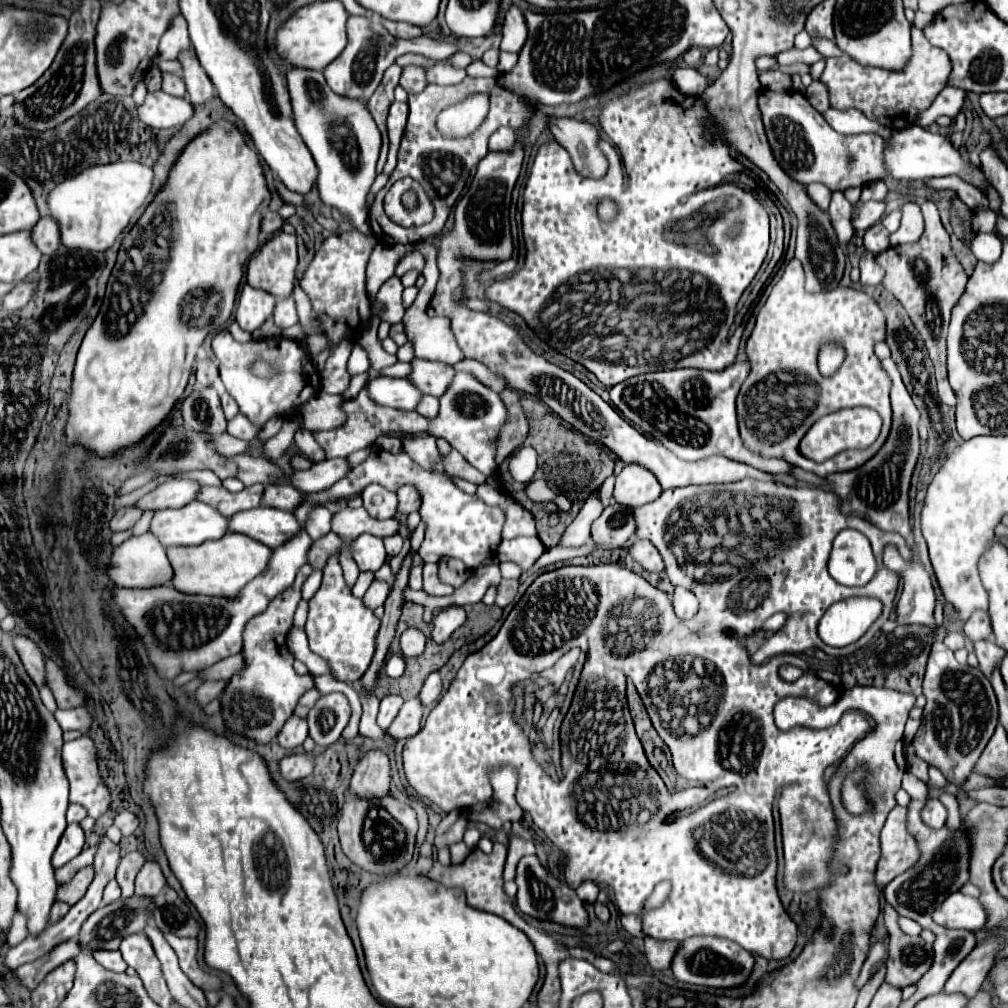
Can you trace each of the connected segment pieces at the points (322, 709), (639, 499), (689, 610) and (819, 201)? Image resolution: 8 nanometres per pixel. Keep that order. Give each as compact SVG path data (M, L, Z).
M328 693L320 697L308 713L308 729L314 743L318 747L328 747L338 741L350 713L352 709L344 693Z
M626 465L616 475L616 485L612 491L612 501L618 505L638 507L654 501L662 493L656 477L640 465Z
M676 587L672 595L672 605L674 605L674 613L680 619L692 619L698 613L698 599L694 597L694 593L690 593L684 587Z
M812 183L812 185L808 187L808 197L810 197L824 213L828 213L828 205L830 205L830 197L832 197L832 193L830 193L828 187L824 187L822 183Z

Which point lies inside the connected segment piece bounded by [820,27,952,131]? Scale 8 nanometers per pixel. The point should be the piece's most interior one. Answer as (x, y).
(893, 98)

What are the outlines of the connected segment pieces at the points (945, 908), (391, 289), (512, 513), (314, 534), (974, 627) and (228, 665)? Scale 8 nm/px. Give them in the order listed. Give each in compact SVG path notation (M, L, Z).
M958 891L952 893L938 909L934 909L932 921L946 929L978 931L986 923L986 911L978 899L966 897Z
M392 275L390 279L384 281L384 285L378 291L378 301L382 303L382 313L380 319L388 321L388 323L400 323L402 315L404 315L404 305L402 305L402 293L404 287L400 277Z
M522 505L520 509L502 509L504 511L504 529L502 529L502 537L504 539L512 539L518 535L536 535L536 529L532 527L530 521L530 511L526 511Z
M320 507L320 509L312 511L310 523L308 523L308 535L314 541L320 539L320 537L324 537L330 531L330 519L332 519L332 513L326 507Z
M974 611L970 619L964 623L964 633L970 641L980 641L980 639L992 639L992 627L990 627L990 617L986 611Z
M234 655L228 659L218 661L214 667L208 667L204 671L198 673L198 679L202 681L216 681L216 679L230 679L234 675L234 671L238 671L244 665L242 655Z

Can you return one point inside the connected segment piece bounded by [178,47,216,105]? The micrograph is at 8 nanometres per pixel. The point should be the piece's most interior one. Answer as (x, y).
(199, 87)

